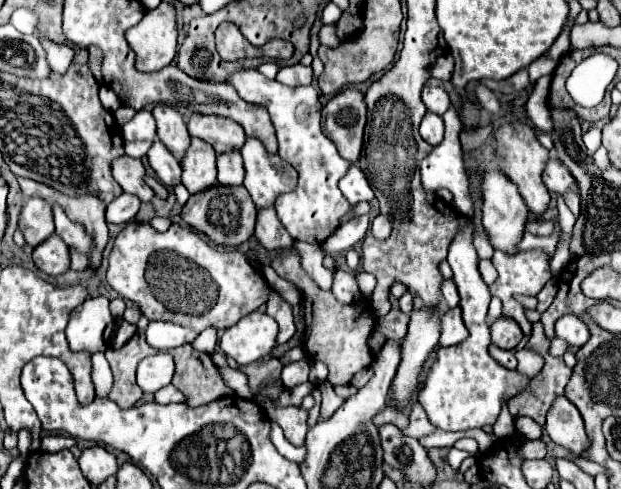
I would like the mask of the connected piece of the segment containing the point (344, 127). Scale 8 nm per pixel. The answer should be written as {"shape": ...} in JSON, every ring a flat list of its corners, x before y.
{"shape":[[349,86,343,92,335,94,323,106,321,114,323,132,337,144,339,154,349,162,359,160,367,114,363,94,355,86]]}

